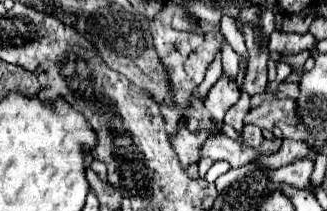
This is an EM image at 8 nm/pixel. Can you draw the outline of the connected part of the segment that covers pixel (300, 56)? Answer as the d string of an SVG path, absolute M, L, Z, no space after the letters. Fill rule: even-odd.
M307 50L302 51L302 53L296 53L296 55L282 55L282 57L280 57L280 61L284 61L284 63L286 63L286 65L290 65L290 67L300 69L308 57L310 57L310 53L308 53Z

